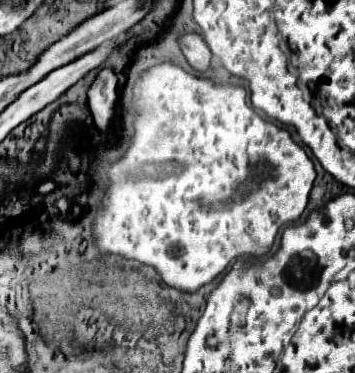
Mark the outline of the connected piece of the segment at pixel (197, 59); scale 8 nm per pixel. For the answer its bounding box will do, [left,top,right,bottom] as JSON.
[180,34,212,72]

